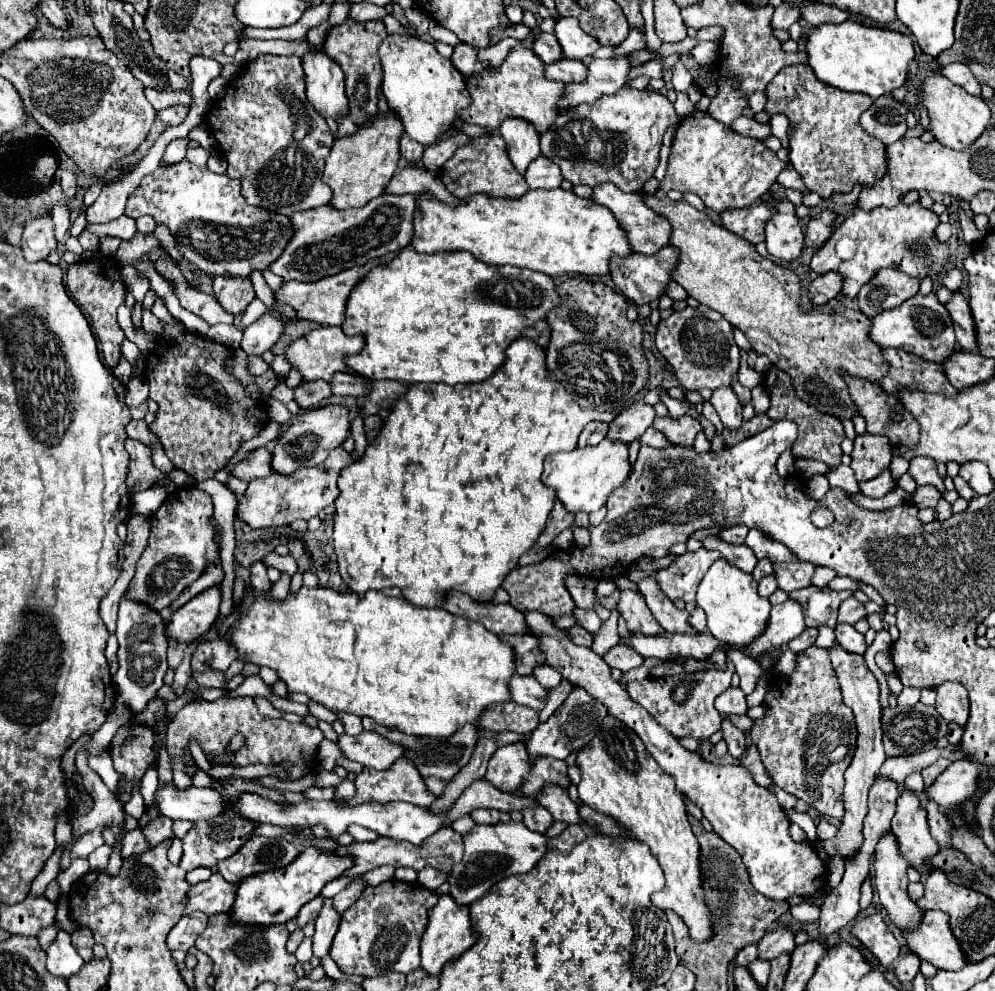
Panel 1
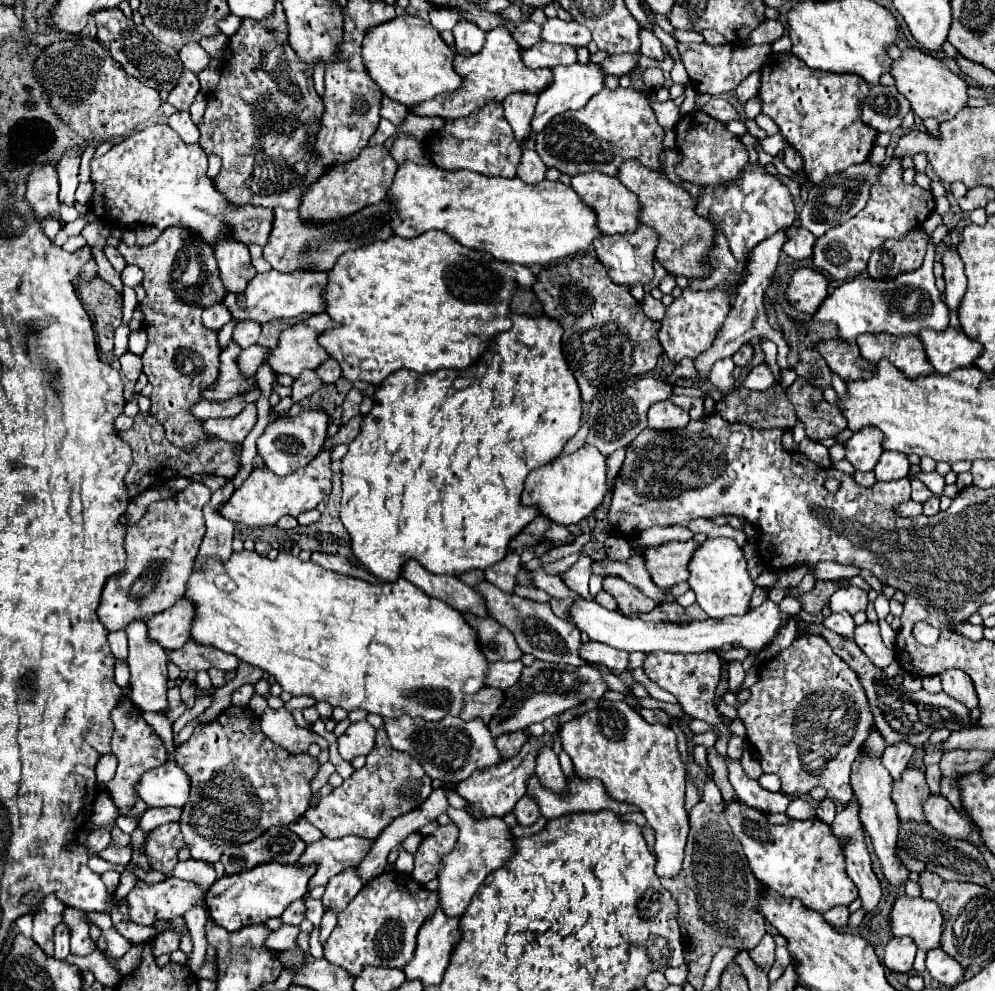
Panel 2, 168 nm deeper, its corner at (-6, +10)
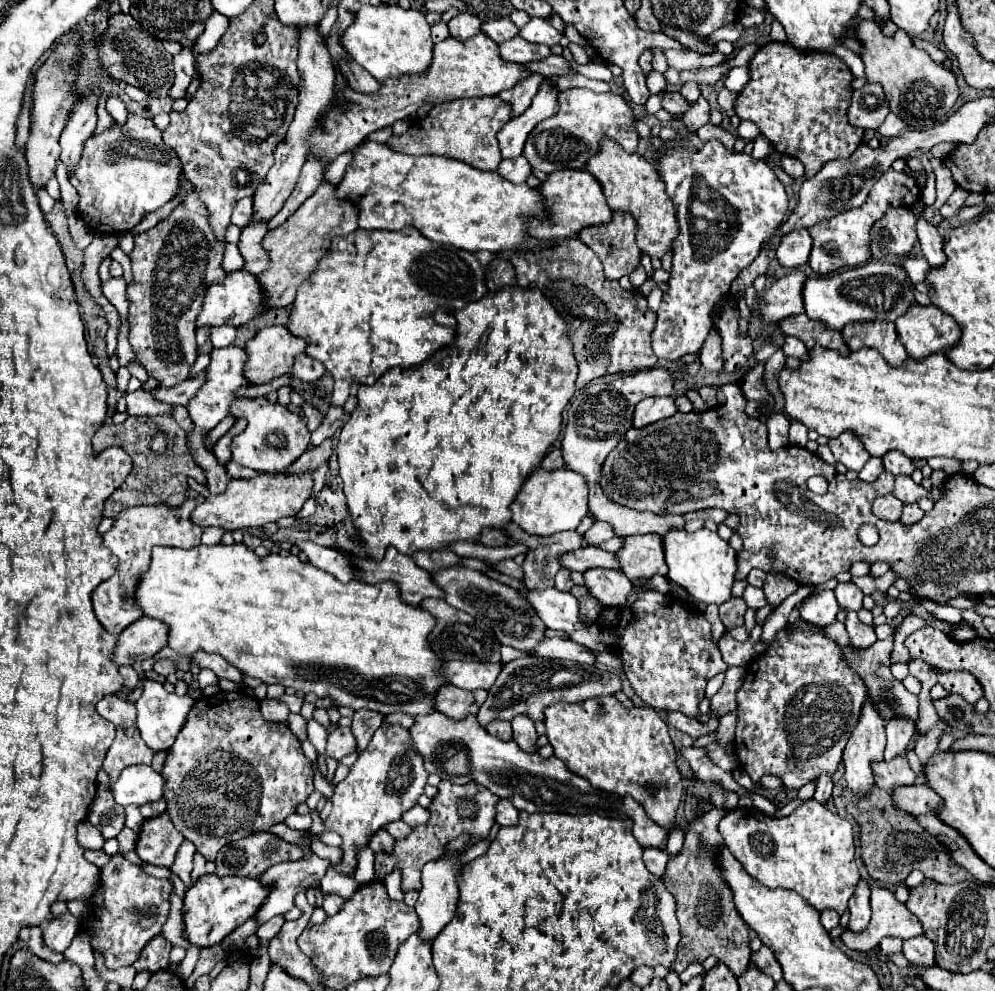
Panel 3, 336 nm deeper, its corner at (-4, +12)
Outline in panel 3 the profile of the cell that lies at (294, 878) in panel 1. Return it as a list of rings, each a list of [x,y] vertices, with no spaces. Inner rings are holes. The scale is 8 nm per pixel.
[[[202,875],[184,897],[184,921],[186,921],[186,939],[192,945],[212,947],[218,945],[226,935],[230,935],[236,927],[246,923],[256,915],[258,907],[270,895],[270,883],[262,883],[260,877],[218,877],[218,875]]]

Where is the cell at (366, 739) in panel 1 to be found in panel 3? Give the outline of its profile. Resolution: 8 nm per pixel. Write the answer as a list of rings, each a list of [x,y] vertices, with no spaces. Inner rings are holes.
[[[336,727],[330,735],[328,735],[328,755],[334,759],[342,759],[350,753],[356,751],[356,737],[352,733],[350,727]]]

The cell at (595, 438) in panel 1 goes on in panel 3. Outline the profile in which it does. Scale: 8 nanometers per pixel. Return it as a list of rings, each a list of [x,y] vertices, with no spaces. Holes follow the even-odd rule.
[[[560,447],[552,449],[550,455],[544,457],[544,461],[542,461],[540,467],[546,467],[546,469],[560,469],[560,467],[564,467],[564,459],[562,459],[562,451],[560,451]]]

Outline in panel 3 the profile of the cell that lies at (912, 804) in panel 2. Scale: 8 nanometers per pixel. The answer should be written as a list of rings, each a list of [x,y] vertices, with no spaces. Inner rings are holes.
[[[904,755],[892,759],[892,761],[882,761],[872,765],[876,785],[884,789],[886,793],[894,795],[894,787],[902,785],[914,785],[916,783],[916,773],[910,769],[908,761]]]

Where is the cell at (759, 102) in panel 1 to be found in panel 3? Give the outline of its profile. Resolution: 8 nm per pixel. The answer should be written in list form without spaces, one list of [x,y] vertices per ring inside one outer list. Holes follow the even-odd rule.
[[[750,120],[742,121],[737,128],[737,132],[738,137],[746,141],[755,140],[760,134],[758,127]]]

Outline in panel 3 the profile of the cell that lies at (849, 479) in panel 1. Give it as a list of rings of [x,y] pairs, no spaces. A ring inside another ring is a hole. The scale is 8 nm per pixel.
[[[872,457],[872,459],[864,465],[864,469],[858,473],[858,477],[860,477],[862,481],[876,481],[882,471],[884,471],[882,459],[880,459],[880,457]]]

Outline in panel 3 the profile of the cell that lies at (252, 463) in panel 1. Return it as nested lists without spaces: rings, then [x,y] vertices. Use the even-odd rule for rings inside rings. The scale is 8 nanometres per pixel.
[[[158,415],[158,417],[128,417],[128,419],[126,419],[124,423],[120,423],[120,425],[104,423],[104,425],[96,431],[92,443],[94,443],[94,451],[96,451],[96,453],[100,453],[102,449],[106,449],[106,447],[110,447],[110,445],[118,445],[118,447],[122,447],[122,449],[132,457],[132,471],[130,471],[128,479],[124,481],[124,485],[122,485],[120,489],[116,489],[116,491],[106,499],[106,503],[104,503],[104,517],[116,517],[116,515],[118,515],[120,511],[124,511],[124,509],[130,509],[130,507],[134,507],[134,505],[148,505],[148,503],[166,503],[166,505],[170,505],[170,507],[176,507],[176,505],[180,505],[180,503],[186,499],[184,493],[186,493],[186,489],[188,489],[188,477],[194,477],[198,483],[204,483],[204,481],[206,481],[206,471],[202,471],[202,467],[198,467],[198,463],[194,463],[194,455],[190,455],[190,449],[186,449],[186,433],[184,433],[184,429],[182,429],[170,415]],[[156,431],[164,431],[164,433],[168,435],[170,445],[168,445],[168,453],[166,453],[166,455],[156,455],[156,453],[152,453],[152,449],[150,449],[150,439],[152,439],[152,435],[154,435]]]

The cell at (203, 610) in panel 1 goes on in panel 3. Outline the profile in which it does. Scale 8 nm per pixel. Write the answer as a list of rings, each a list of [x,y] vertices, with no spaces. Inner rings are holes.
[[[142,617],[138,623],[132,623],[126,627],[116,643],[114,649],[114,663],[116,665],[138,665],[144,659],[158,653],[162,647],[166,647],[170,627],[162,625],[156,619]]]

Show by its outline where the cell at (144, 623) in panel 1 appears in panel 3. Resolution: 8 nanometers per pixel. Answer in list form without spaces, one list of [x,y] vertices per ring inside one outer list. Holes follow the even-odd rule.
[[[142,677],[142,695],[136,701],[136,709],[138,709],[138,729],[140,729],[140,735],[142,735],[144,743],[154,751],[170,749],[178,731],[186,723],[186,717],[188,717],[192,705],[194,703],[188,703],[188,697],[170,695],[162,687],[162,683],[158,683],[154,679],[148,679],[148,677]]]

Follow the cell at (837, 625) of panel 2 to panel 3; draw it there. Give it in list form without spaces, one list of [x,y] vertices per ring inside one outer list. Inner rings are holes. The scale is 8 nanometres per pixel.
[[[822,591],[816,597],[810,597],[802,603],[800,607],[800,615],[804,621],[818,625],[818,627],[826,627],[836,623],[836,613],[840,611],[840,605],[834,597],[834,591]]]

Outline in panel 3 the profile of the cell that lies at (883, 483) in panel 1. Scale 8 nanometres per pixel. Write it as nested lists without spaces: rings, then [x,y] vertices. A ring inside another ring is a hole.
[[[890,451],[882,457],[884,461],[884,469],[892,475],[912,475],[912,471],[916,469],[912,459],[908,459],[906,455],[902,455],[900,451]]]

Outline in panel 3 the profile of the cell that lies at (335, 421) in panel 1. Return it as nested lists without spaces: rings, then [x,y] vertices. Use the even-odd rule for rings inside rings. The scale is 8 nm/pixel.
[[[242,397],[238,399],[238,403],[230,407],[230,413],[248,419],[248,427],[238,437],[234,437],[232,459],[258,473],[286,471],[286,467],[290,467],[310,445],[310,431],[306,427],[304,417],[290,413],[286,407],[278,403],[268,403],[264,397],[256,399]]]

